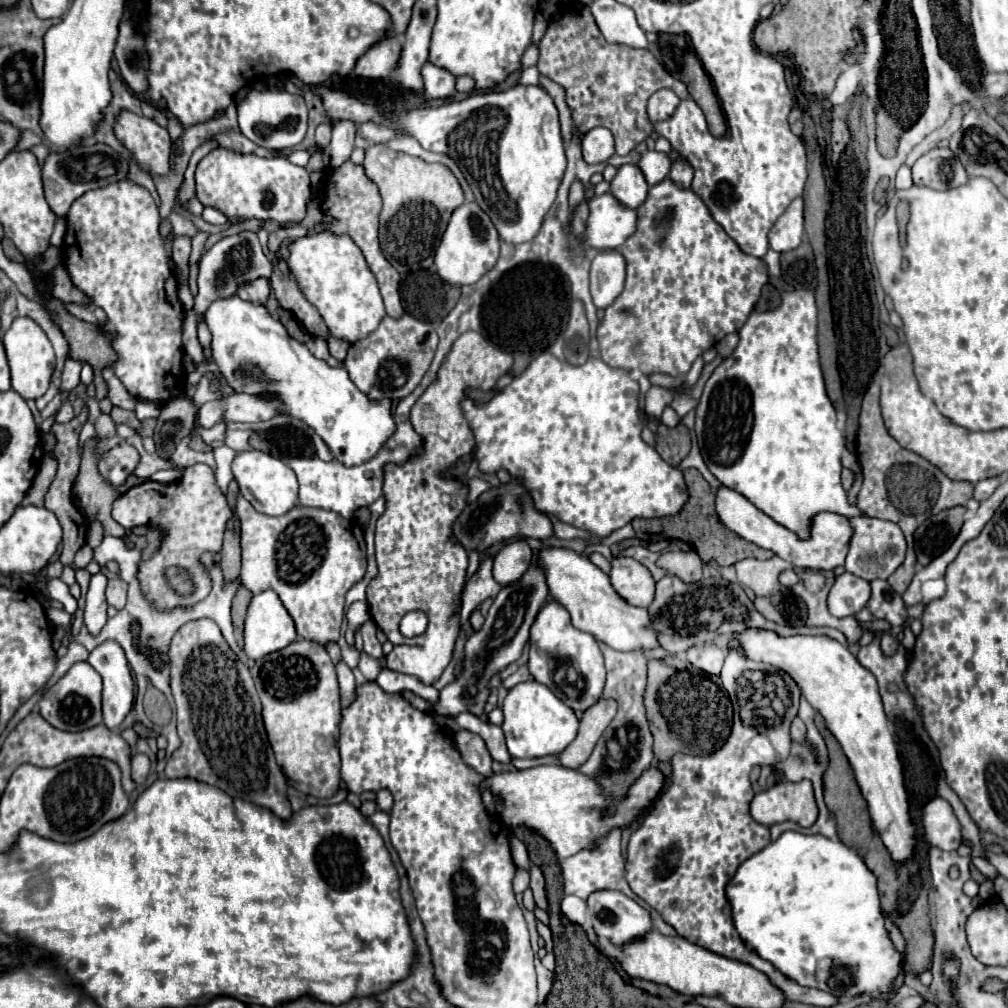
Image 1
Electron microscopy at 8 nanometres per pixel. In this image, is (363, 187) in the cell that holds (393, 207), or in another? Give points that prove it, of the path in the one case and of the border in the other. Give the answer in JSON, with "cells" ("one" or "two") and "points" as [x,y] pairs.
{"cells":"two","points":[[361,165],[364,168],[366,177],[376,184],[382,198],[383,207],[379,218],[380,249],[384,257],[396,268],[396,271],[402,277]]}

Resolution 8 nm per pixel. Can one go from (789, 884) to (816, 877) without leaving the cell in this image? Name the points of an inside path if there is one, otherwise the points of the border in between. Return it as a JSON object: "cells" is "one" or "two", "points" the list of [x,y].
{"cells":"one","points":[[792,867]]}

